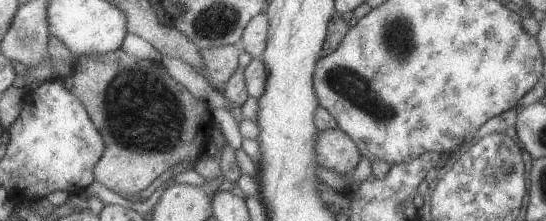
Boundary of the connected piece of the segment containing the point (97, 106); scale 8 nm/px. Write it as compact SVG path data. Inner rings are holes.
M120 48L104 55L76 56L74 73L65 79L64 85L83 103L104 140L103 154L94 166L95 180L119 195L138 195L163 172L183 160L191 161L195 168L217 126L212 114L209 114L208 104L179 84L161 62L139 59Z

